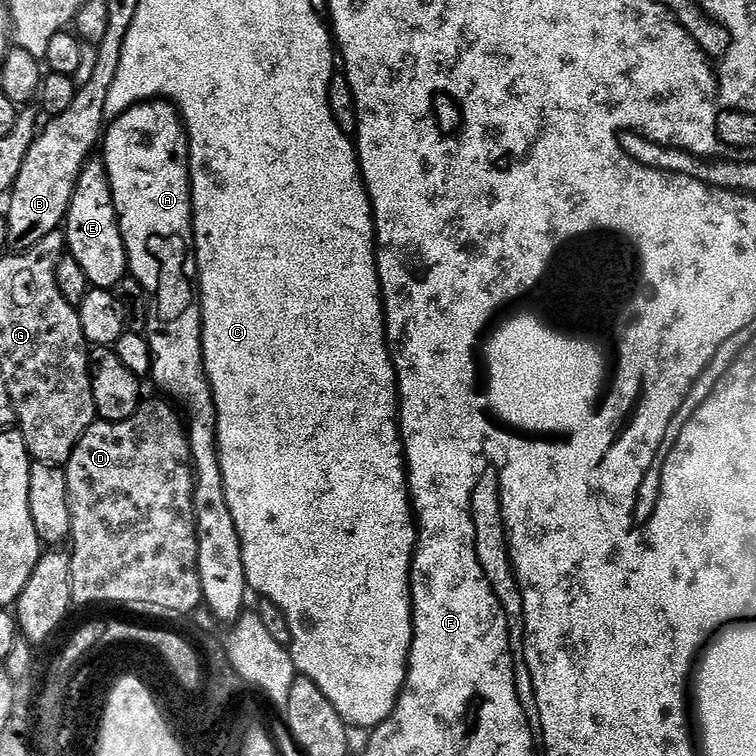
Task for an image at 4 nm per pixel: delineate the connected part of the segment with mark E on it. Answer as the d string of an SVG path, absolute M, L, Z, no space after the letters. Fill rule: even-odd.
M103 159L87 161L78 178L68 214L62 225L67 251L86 270L86 278L92 288L115 289L116 283L129 275L128 255L120 233L120 219L114 206L108 175Z

